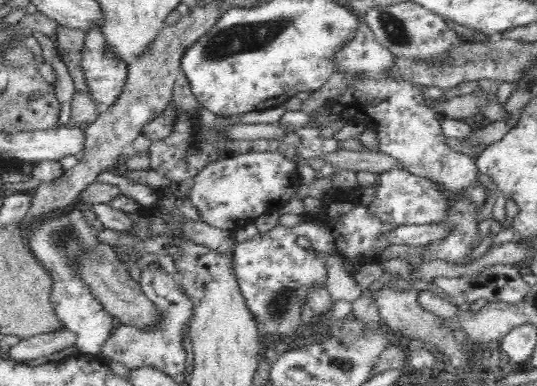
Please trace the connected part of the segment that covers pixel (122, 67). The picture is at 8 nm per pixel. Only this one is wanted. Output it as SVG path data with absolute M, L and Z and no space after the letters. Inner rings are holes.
M91 29L86 32L81 67L95 102L109 107L119 97L128 76L128 62L107 46L103 31Z

